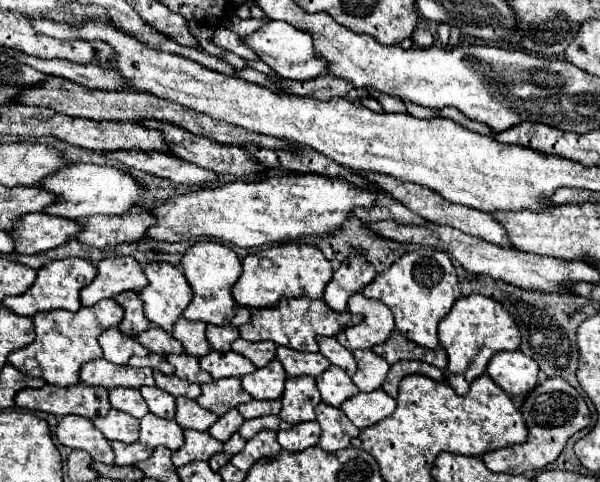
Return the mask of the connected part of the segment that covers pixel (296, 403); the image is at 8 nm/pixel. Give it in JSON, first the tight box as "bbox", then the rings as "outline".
{"bbox":[279,376,321,424],"outline":[[[299,376],[287,378],[283,392],[283,408],[279,416],[289,424],[299,424],[307,420],[315,420],[315,406],[321,402],[319,390],[315,386],[315,378]]]}

